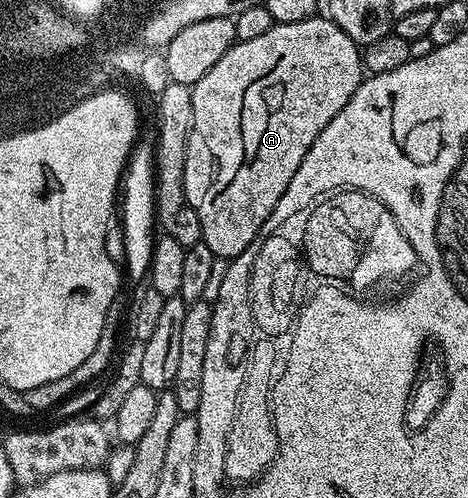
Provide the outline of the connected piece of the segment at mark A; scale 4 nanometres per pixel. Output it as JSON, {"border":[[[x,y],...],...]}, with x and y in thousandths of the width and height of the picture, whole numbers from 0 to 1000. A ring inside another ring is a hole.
{"border":[[[675,34],[632,46],[588,46],[575,58],[575,66],[558,66],[558,74],[541,74],[541,82],[504,82],[481,106],[481,114],[472,114],[472,122],[464,122],[464,131],[455,131],[455,139],[447,139],[447,147],[438,147],[438,155],[429,155],[429,163],[421,163],[408,175],[415,269],[421,279],[425,271],[427,283],[442,293],[444,307],[459,317],[459,361],[444,371],[434,402],[423,402],[421,422],[434,470],[429,484],[438,492],[447,492],[447,500],[462,520],[491,524],[504,520],[509,512],[530,510],[532,498],[547,486],[545,470],[562,464],[575,428],[583,428],[583,412],[592,412],[592,404],[600,404],[600,388],[609,388],[609,378],[618,371],[626,347],[635,347],[635,331],[643,331],[643,323],[652,323],[652,307],[660,307],[660,291],[669,291],[669,283],[677,283],[686,259],[694,259],[694,251],[703,251],[703,243],[712,243],[712,235],[720,235],[720,227],[729,227],[729,219],[737,219],[746,195],[754,195],[754,187],[778,157],[769,88],[754,84],[707,36]]]}

